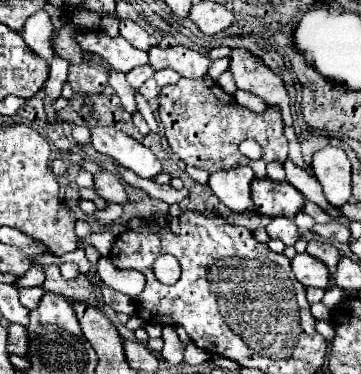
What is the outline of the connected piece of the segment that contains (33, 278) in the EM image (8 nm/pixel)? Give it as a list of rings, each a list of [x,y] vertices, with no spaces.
[[[36,265],[32,269],[28,269],[28,273],[24,273],[24,277],[18,277],[16,281],[16,287],[40,287],[44,281],[44,273],[42,273],[42,267]]]

